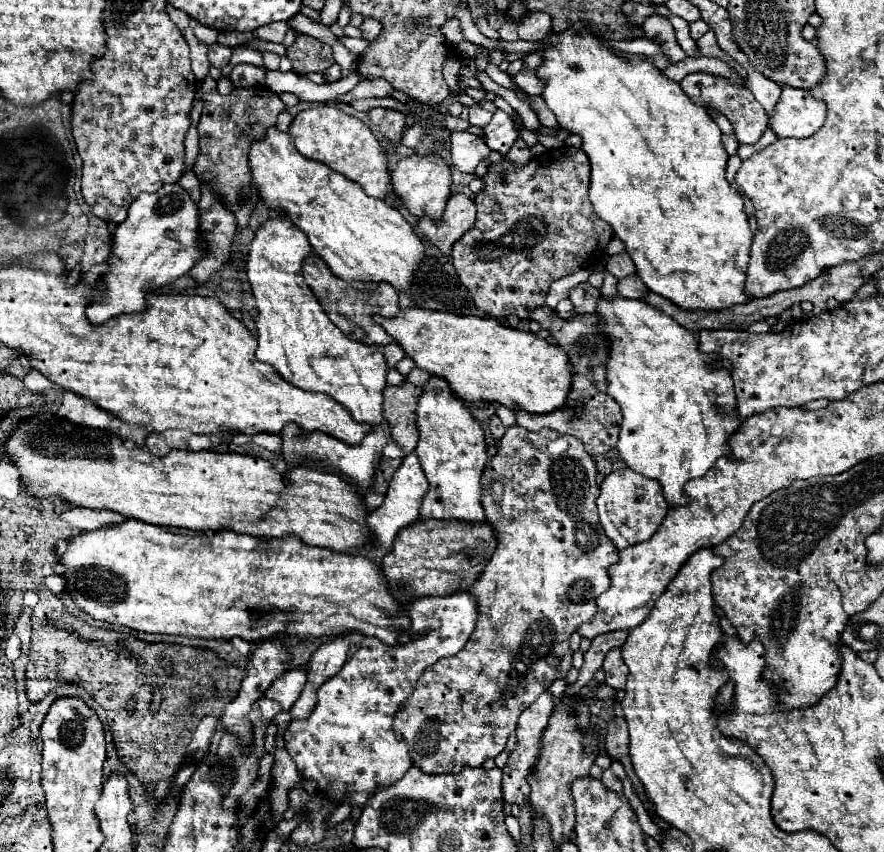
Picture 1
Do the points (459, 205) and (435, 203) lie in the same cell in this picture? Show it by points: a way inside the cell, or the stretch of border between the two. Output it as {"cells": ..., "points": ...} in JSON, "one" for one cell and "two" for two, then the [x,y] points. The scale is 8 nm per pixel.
{"cells":"two","points":[[420,219],[427,217],[430,218],[430,220],[439,221],[441,219],[442,213],[445,211],[447,200],[449,200],[451,195]]}

